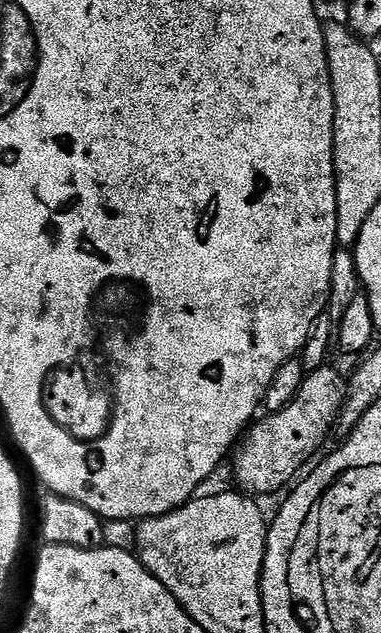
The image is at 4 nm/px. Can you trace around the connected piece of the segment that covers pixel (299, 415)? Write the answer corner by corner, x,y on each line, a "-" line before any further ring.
329,368
312,370
306,376
303,387
299,387
299,395
295,395
295,399
291,399
283,411
262,416
250,424
231,457
233,477
237,480
236,488
240,492
262,499
268,493
283,488
292,479
293,473
304,467
305,460
316,455
325,437
327,441
345,404
347,384
344,376
340,377

